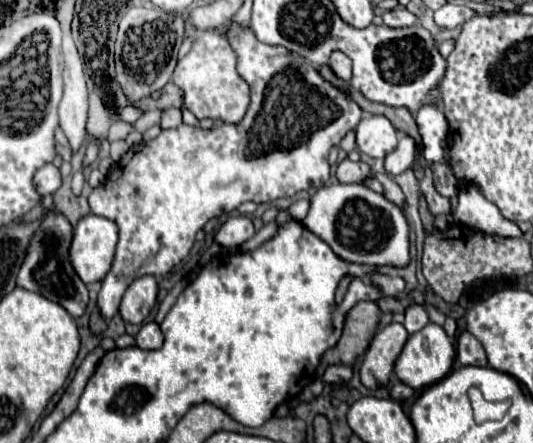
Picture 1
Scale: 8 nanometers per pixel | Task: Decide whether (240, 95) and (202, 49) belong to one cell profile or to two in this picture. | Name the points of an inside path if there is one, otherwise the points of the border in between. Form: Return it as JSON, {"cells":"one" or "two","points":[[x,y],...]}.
{"cells":"one","points":[[209,59]]}

